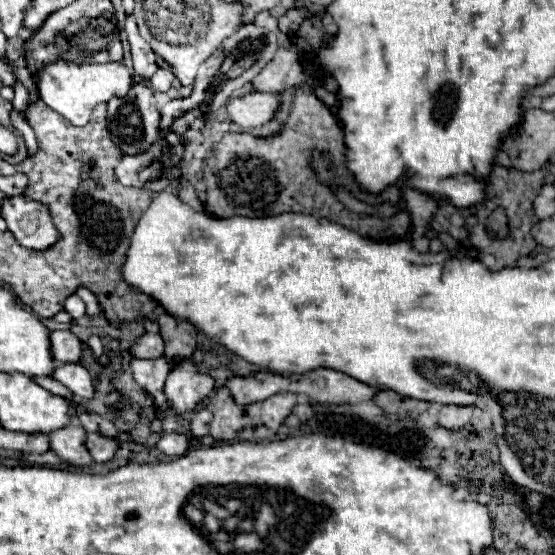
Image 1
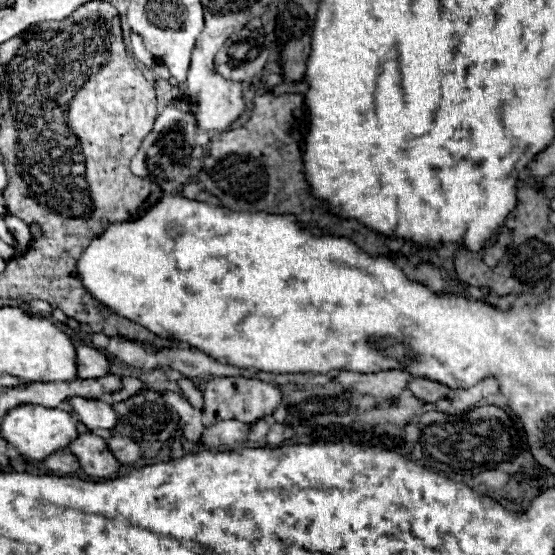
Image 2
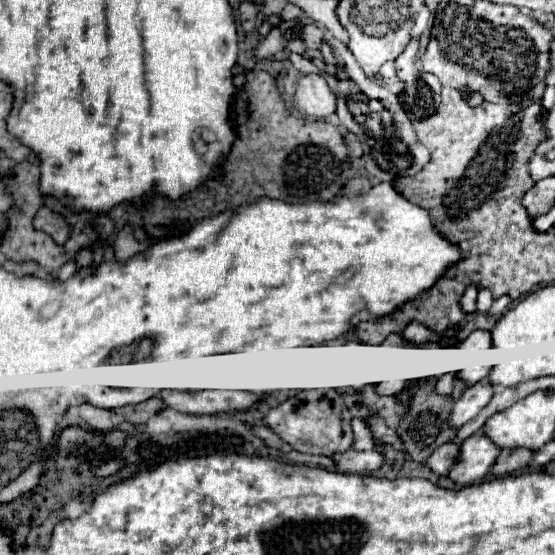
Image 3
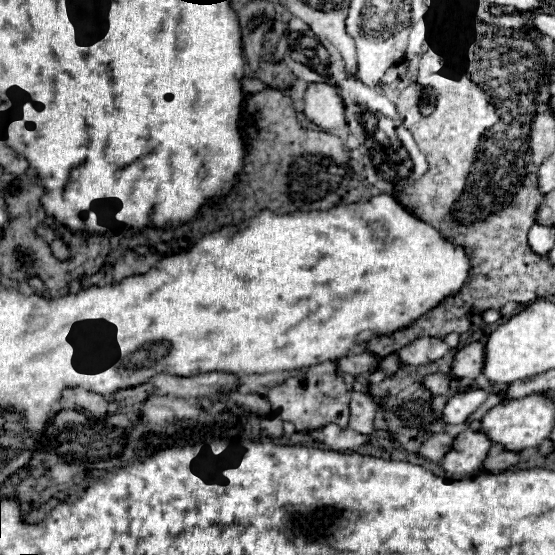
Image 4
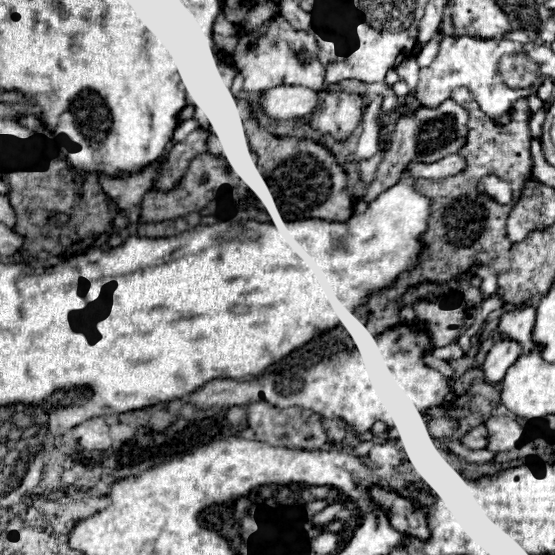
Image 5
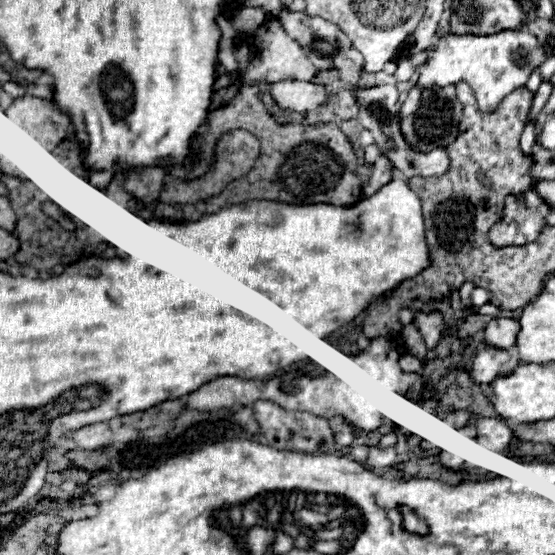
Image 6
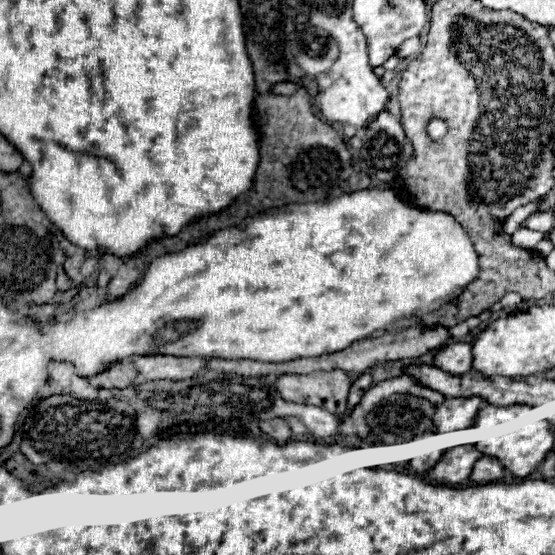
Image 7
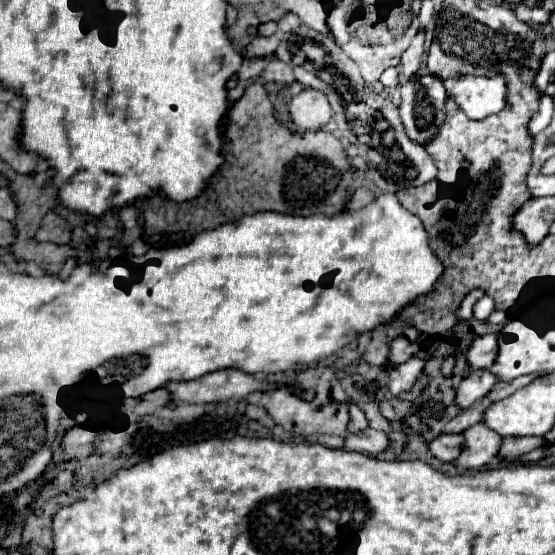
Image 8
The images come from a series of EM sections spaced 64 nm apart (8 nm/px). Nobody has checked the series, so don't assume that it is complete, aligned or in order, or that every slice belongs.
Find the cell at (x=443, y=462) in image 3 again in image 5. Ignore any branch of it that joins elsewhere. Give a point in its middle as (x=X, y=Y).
(x=478, y=438)

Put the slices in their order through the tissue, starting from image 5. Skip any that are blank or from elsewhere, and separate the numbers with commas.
5, 6, 1, 8, 3, 4, 2, 7

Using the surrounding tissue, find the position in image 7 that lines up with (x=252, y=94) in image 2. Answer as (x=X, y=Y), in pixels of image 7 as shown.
(x=301, y=90)

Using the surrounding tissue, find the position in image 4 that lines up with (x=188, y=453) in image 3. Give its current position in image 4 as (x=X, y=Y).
(x=186, y=440)

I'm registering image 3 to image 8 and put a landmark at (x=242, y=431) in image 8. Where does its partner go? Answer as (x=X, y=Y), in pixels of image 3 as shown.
(x=244, y=447)

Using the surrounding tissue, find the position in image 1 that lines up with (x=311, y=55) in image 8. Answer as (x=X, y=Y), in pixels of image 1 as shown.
(x=243, y=55)

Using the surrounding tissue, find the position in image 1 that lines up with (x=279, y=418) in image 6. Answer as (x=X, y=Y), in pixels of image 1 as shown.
(x=270, y=410)

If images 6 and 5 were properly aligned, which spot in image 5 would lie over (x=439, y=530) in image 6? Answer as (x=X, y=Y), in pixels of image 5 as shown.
(x=433, y=529)

